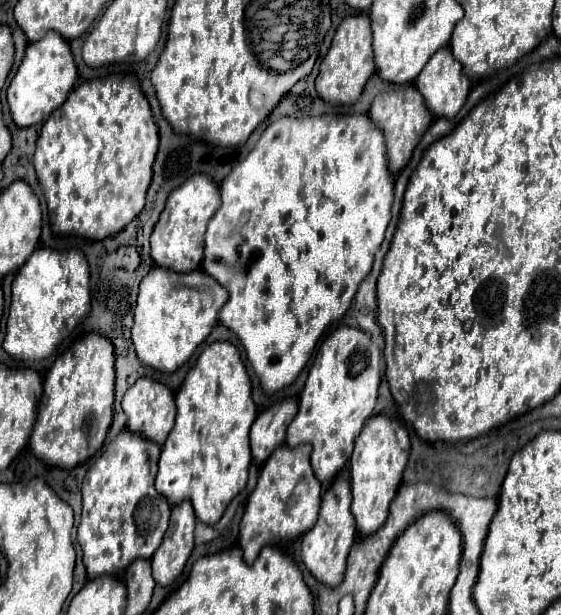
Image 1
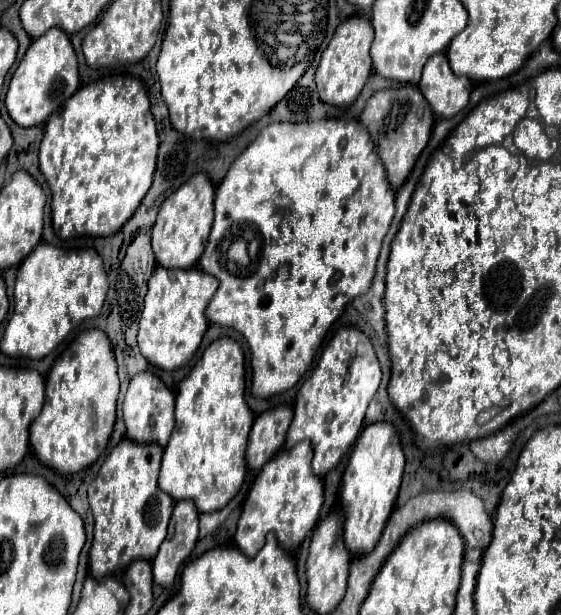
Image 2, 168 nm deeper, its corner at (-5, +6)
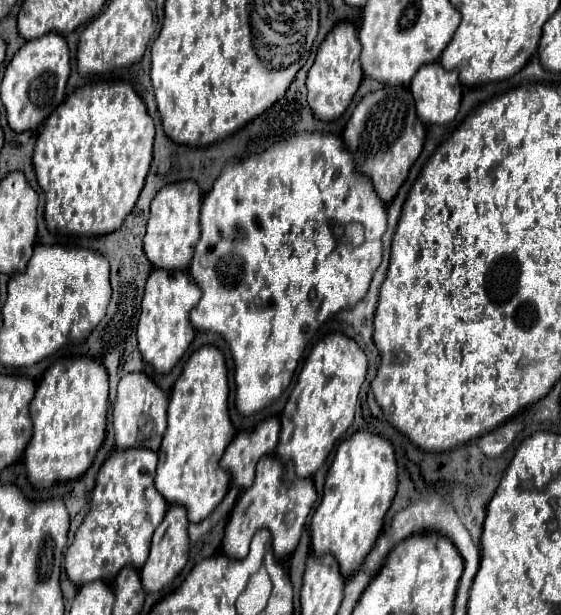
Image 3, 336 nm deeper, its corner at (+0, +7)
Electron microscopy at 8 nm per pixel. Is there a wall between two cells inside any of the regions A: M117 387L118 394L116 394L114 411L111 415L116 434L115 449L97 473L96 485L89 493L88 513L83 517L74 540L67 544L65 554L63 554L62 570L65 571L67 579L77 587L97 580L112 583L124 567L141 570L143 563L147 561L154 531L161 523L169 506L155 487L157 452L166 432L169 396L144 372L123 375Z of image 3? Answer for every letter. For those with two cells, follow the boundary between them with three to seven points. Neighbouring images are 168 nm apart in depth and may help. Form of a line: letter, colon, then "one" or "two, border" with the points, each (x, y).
A: two, border (115, 448), (123, 450), (131, 447), (144, 447), (156, 452)

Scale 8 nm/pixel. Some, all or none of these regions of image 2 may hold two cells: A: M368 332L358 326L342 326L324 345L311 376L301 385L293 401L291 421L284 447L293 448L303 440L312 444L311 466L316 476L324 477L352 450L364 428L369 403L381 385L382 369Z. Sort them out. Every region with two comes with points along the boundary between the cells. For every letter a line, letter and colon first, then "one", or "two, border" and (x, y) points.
A: one

